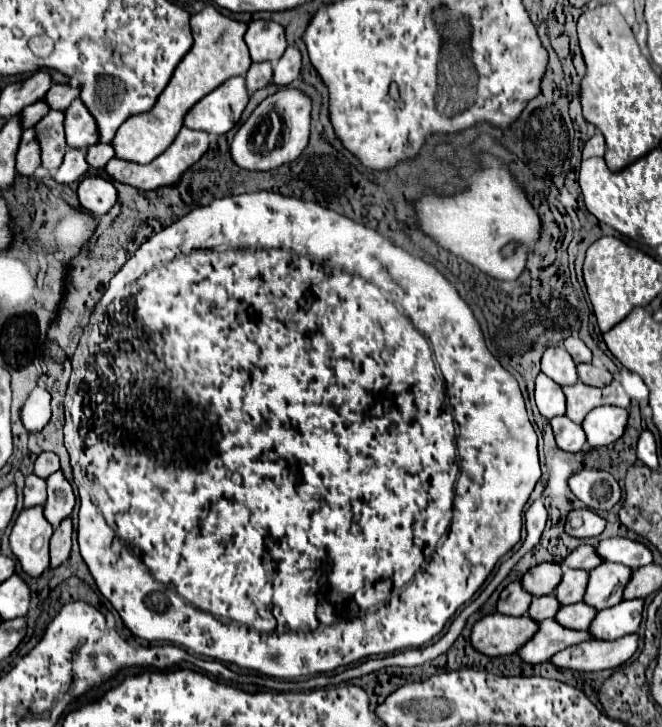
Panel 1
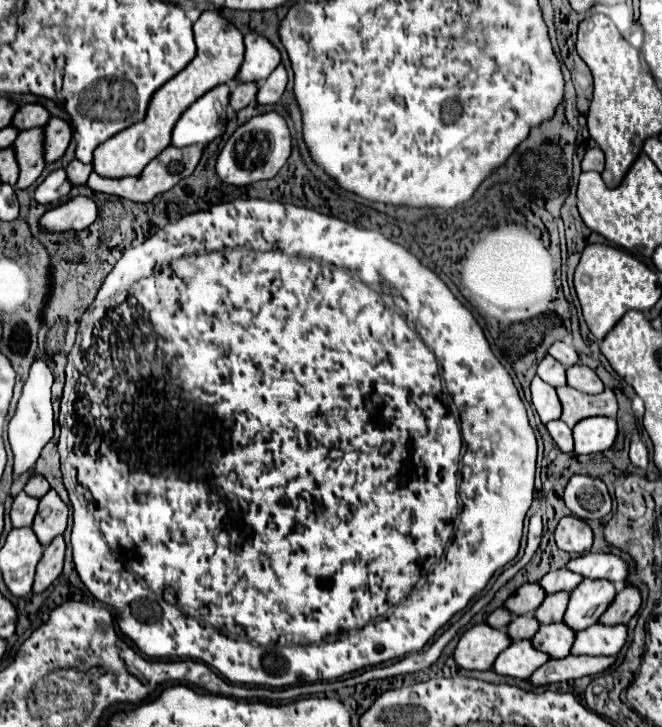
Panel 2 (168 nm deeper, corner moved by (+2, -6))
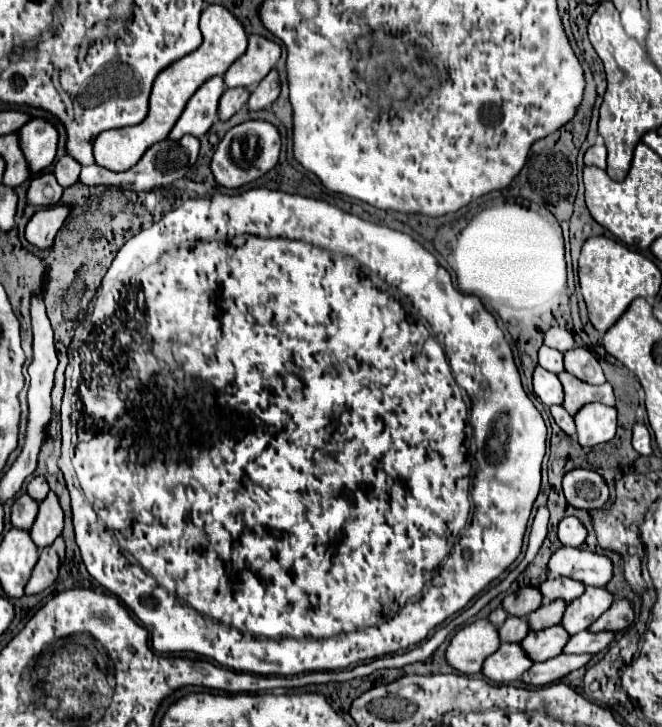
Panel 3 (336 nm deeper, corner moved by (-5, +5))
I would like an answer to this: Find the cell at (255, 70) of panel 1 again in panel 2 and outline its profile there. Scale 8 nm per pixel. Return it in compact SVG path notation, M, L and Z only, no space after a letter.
M237 84L237 88L231 92L231 108L233 110L241 110L247 104L251 104L255 100L255 92L259 90L257 84Z

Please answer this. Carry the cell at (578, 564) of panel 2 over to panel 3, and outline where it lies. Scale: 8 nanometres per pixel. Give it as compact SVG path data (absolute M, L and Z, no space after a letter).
M560 547L548 561L548 577L570 577L586 587L604 587L612 577L612 563L588 549Z

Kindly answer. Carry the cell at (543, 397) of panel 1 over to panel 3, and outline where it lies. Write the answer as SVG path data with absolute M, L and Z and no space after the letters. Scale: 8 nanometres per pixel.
M540 365L534 369L532 389L534 389L534 395L548 407L562 403L564 393L562 393L562 385L560 385L558 377L554 373L542 369Z

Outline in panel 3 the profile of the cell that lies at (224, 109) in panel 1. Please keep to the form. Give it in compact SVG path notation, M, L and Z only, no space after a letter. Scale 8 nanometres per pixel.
M212 77L204 85L200 85L198 91L190 97L186 109L182 111L168 139L178 141L184 135L202 137L204 133L208 133L212 123L218 119L216 111L218 111L218 99L222 93L224 93L222 77Z

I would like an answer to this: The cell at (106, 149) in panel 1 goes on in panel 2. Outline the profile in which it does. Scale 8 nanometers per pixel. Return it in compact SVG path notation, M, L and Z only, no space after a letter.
M73 160L69 166L67 166L67 176L69 180L77 186L77 184L85 184L89 174L93 172L93 164L83 164L81 160Z

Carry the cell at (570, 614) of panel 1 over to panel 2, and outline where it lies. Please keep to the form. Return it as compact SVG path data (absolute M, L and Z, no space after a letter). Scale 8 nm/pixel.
M543 624L539 632L533 636L535 648L547 652L551 658L563 658L571 652L571 644L575 642L575 634L567 624Z

